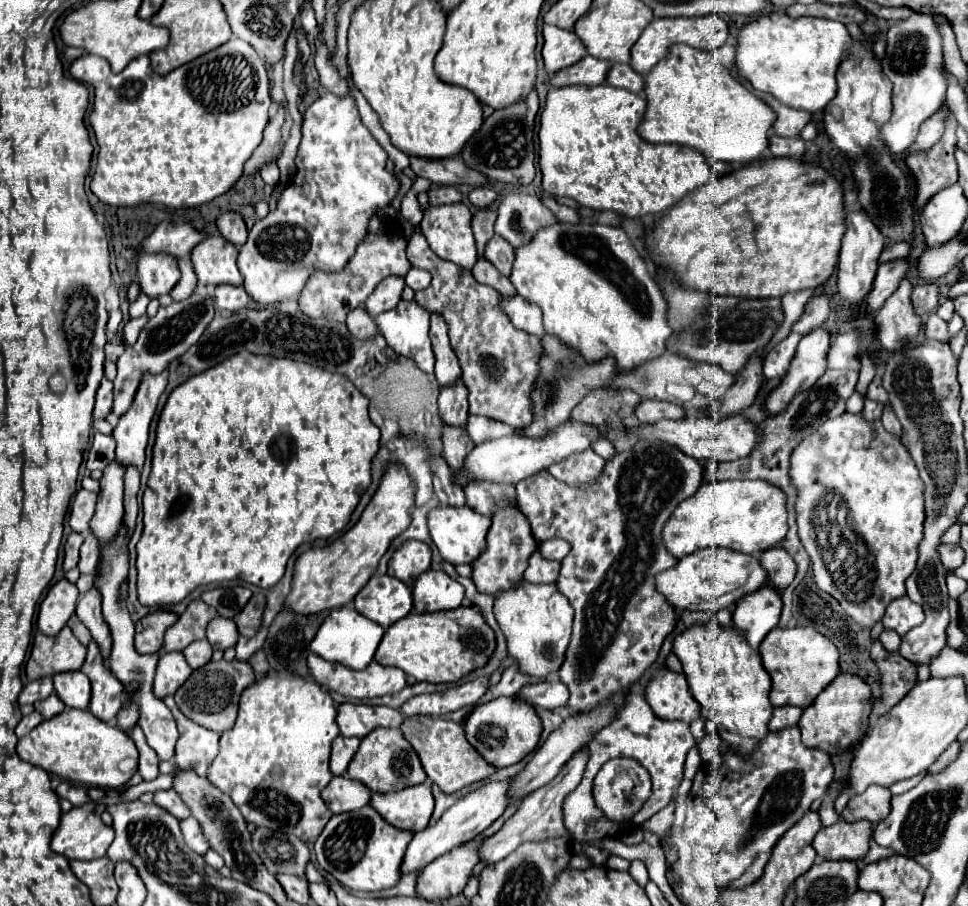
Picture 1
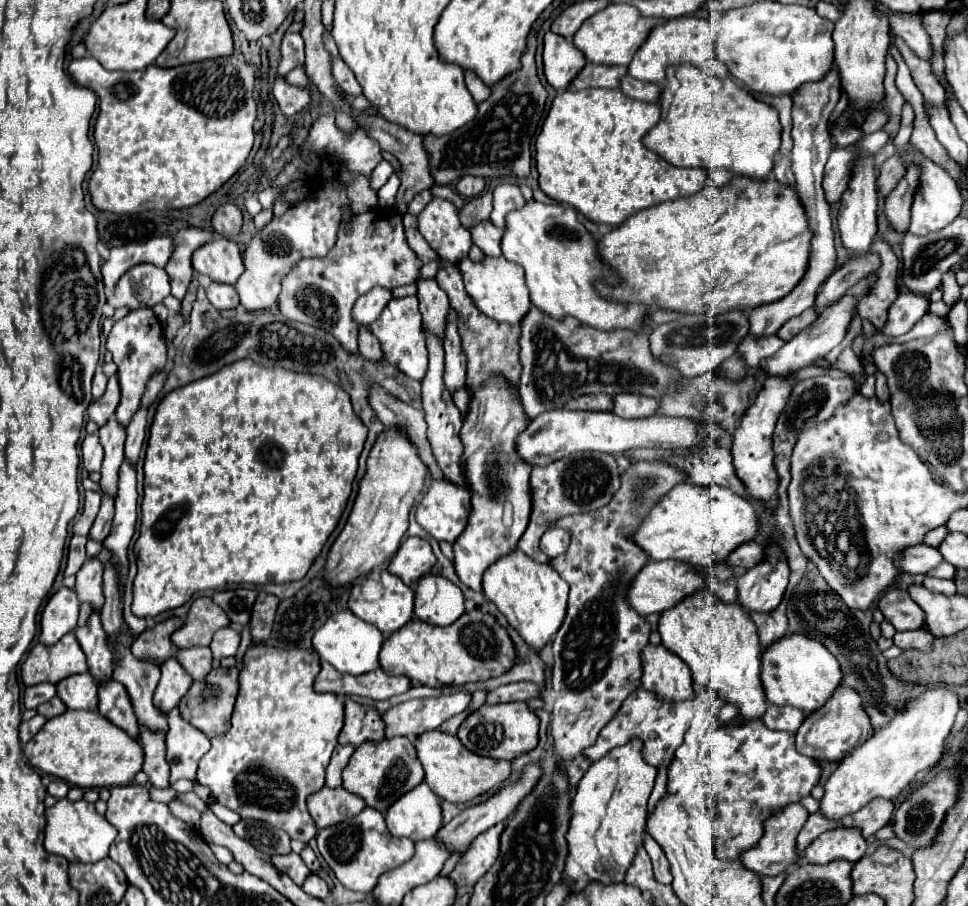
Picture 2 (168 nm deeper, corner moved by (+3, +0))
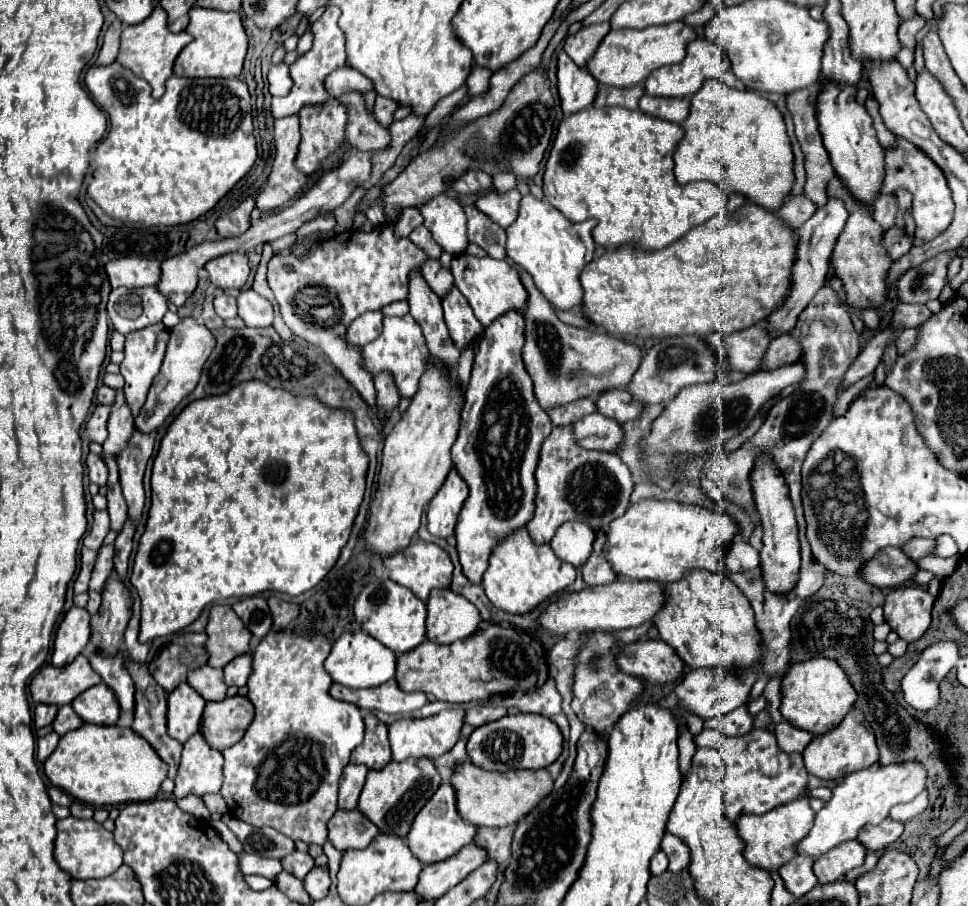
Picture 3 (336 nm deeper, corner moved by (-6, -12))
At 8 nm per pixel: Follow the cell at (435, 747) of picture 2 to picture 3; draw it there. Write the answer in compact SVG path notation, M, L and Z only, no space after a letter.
M469 759L463 763L457 763L453 767L453 775L451 775L449 783L455 787L459 815L471 825L485 825L485 827L503 827L503 825L517 823L553 787L553 779L549 777L547 769L493 773L493 771L479 769Z

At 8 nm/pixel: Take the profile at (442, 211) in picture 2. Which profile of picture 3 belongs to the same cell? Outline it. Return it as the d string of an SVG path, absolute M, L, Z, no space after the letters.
M445 193L429 203L421 205L421 215L425 217L425 227L431 231L433 239L441 245L449 255L463 255L467 251L469 239L465 229L465 213L463 207L447 197Z

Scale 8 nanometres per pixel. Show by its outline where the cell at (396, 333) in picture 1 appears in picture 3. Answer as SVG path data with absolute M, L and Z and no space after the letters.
M403 315L403 317L385 317L383 319L383 331L381 335L367 343L363 347L363 363L365 363L365 369L369 373L379 373L383 369L391 371L393 377L395 377L395 383L399 387L399 393L403 397L413 397L417 391L419 391L419 375L427 371L429 367L429 349L425 345L425 339L423 339L423 333L421 333L421 327L417 325L417 321L411 317L411 315Z

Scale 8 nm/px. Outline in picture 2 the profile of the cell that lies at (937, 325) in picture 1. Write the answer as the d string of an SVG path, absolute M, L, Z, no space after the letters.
M926 313L926 315L914 325L912 331L908 331L906 335L902 335L902 337L898 337L898 339L890 339L890 343L906 343L906 341L912 341L912 339L918 339L918 337L932 337L932 335L944 331L946 327L948 327L948 323L946 323L944 317Z

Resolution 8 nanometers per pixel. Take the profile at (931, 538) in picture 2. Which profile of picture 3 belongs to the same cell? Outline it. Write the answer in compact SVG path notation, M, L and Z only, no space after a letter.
M913 539L911 543L907 543L903 547L903 551L907 551L907 555L911 559L921 559L927 555L933 555L935 549L935 539Z

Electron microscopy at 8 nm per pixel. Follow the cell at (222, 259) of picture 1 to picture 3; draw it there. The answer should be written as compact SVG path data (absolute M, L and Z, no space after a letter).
M227 253L205 265L209 281L219 289L241 289L249 277L249 261L245 253Z

